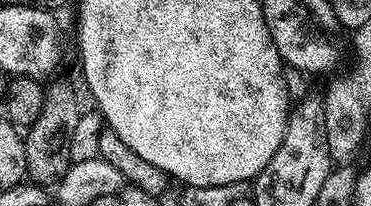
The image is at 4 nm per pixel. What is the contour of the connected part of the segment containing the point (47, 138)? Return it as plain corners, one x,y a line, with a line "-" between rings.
63,80
47,84
43,93
41,115
26,131
23,149
26,152
28,181
44,188
58,185
73,163
71,142
73,130
82,116
81,107
74,88

